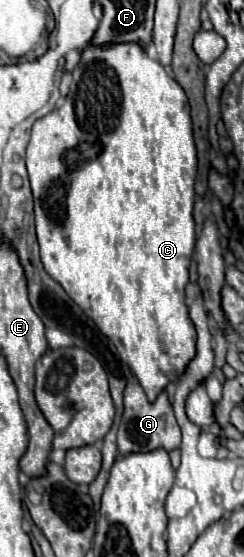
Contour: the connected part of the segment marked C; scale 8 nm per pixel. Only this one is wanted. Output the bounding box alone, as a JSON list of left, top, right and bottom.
[26,42,196,402]

